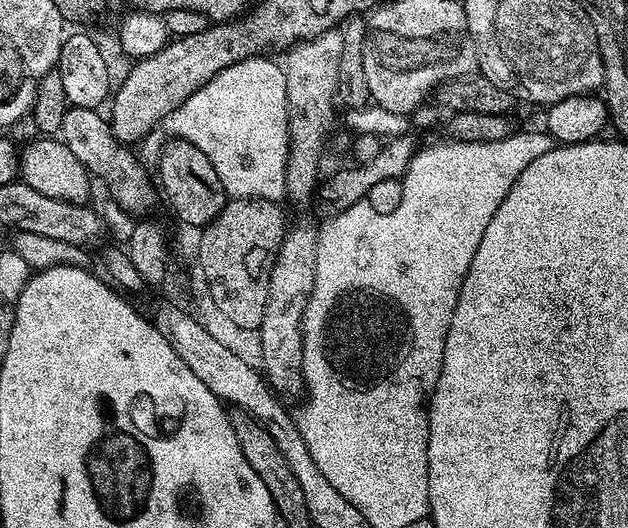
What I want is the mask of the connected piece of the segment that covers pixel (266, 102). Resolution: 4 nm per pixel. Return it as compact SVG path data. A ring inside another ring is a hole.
M268 55L247 57L226 71L218 71L210 83L198 87L194 95L181 103L164 118L162 129L173 138L189 141L218 171L222 187L229 198L261 197L267 201L280 201L285 196L284 180L288 162L288 108L286 107L286 75L279 60L271 61Z

